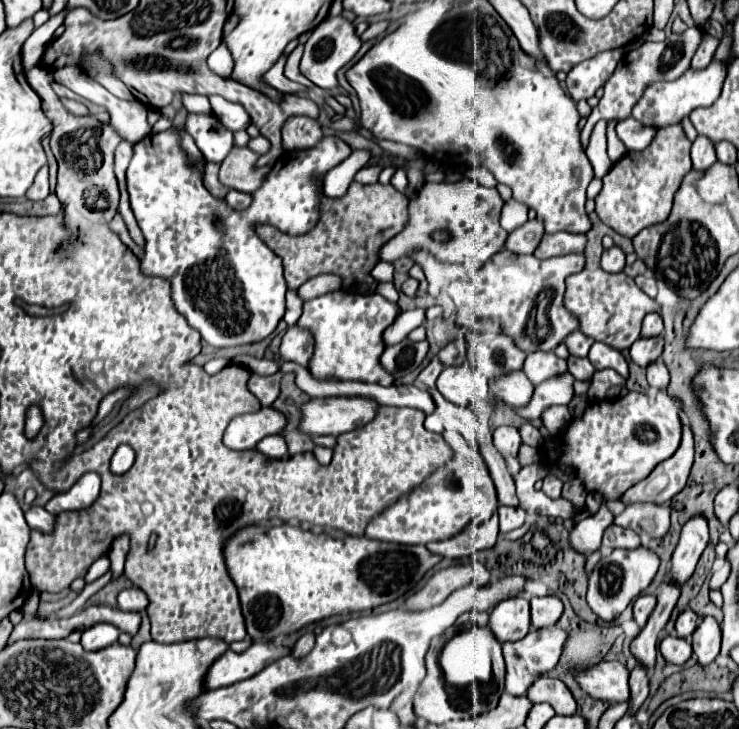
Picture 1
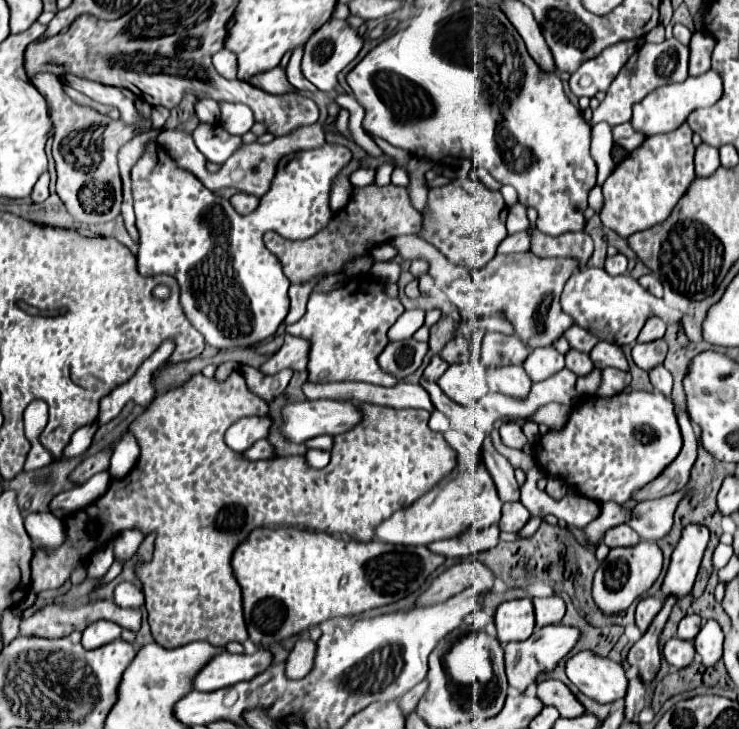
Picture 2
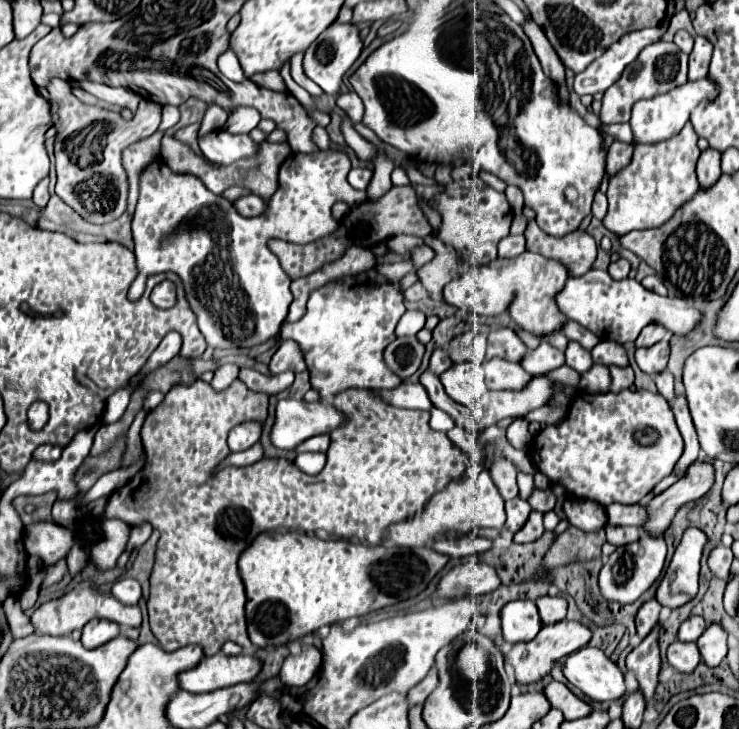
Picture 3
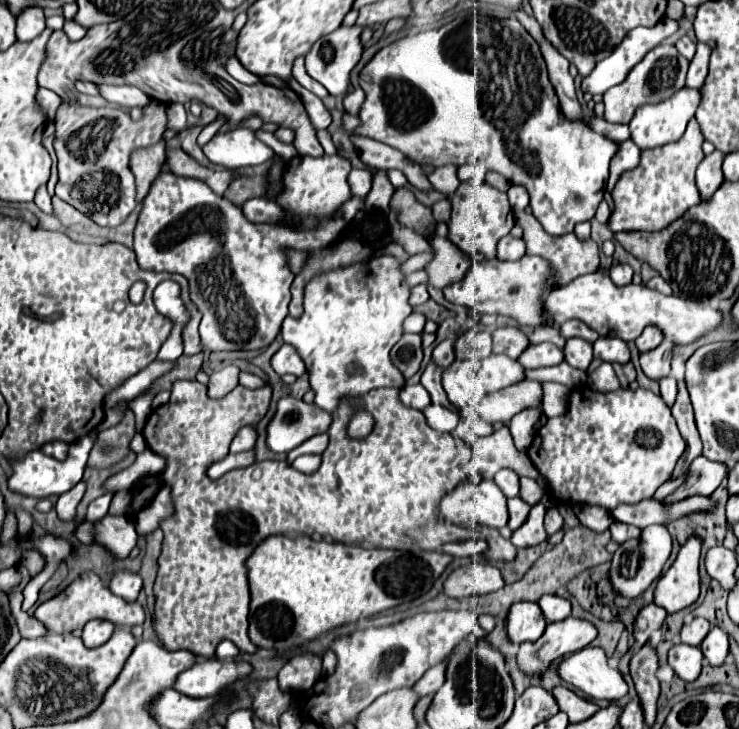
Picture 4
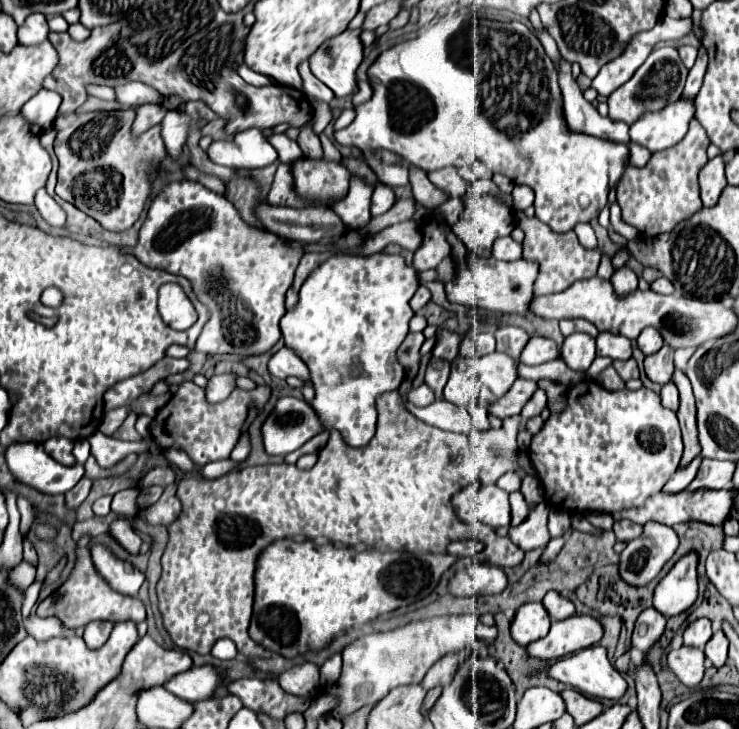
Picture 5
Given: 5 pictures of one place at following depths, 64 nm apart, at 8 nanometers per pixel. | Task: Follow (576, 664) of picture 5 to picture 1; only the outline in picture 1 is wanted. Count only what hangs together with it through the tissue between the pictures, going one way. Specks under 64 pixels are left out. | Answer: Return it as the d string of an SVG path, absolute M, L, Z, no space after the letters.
M600 662L596 668L588 668L588 672L580 672L576 680L580 686L594 698L614 702L628 702L630 688L628 688L628 668L620 662Z

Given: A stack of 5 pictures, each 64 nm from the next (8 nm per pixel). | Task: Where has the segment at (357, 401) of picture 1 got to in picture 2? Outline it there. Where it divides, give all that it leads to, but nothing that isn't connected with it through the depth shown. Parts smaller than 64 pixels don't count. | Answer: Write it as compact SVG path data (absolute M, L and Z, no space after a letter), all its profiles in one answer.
M306 400L286 404L282 432L290 442L306 442L320 434L342 434L352 430L362 418L354 402L340 400Z

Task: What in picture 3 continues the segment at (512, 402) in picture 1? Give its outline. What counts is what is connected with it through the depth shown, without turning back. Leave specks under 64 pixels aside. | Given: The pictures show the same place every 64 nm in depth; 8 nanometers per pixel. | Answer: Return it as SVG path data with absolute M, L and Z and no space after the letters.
M492 358L484 362L486 370L486 386L490 390L522 390L532 376L524 372L524 368L516 362Z

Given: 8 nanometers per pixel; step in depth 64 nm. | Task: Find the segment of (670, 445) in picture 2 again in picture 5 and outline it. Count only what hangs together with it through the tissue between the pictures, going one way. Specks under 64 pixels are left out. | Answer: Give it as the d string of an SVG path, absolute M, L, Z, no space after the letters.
M586 380L586 382L580 382L576 386L572 386L568 390L568 406L564 412L560 414L552 414L542 430L532 438L532 444L528 448L528 456L542 480L542 486L544 486L544 494L546 494L546 502L550 504L550 508L558 508L558 510L566 510L566 512L592 512L592 510L604 510L604 512L620 512L620 508L632 508L632 506L640 506L644 504L644 500L656 492L662 490L662 486L668 482L668 478L676 472L678 468L678 462L680 462L680 456L682 456L682 450L684 450L684 444L682 444L682 436L680 436L680 426L678 426L678 420L676 420L676 414L668 408L664 408L660 404L660 396L654 394L652 390L648 388L640 388L640 390L618 390L618 392L610 392L610 390L604 390L602 386L598 386L596 382L592 380Z

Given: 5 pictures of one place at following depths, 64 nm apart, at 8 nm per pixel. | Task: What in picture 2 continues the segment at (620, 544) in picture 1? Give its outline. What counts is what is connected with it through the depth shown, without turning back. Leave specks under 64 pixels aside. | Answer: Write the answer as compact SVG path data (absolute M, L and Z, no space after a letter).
M620 524L614 526L606 532L604 536L604 544L608 548L616 548L616 546L636 546L640 542L640 536L636 536L636 532L632 532L632 528Z

